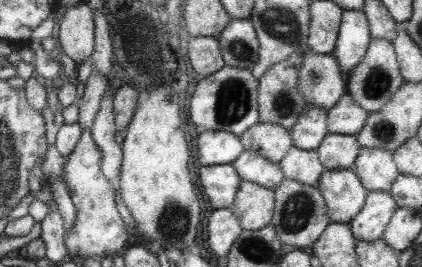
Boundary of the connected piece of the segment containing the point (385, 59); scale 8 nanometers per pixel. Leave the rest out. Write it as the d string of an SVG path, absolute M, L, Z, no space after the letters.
M372 38L366 58L347 76L347 92L364 109L372 112L381 111L402 87L404 78L399 70L396 52L392 41Z

